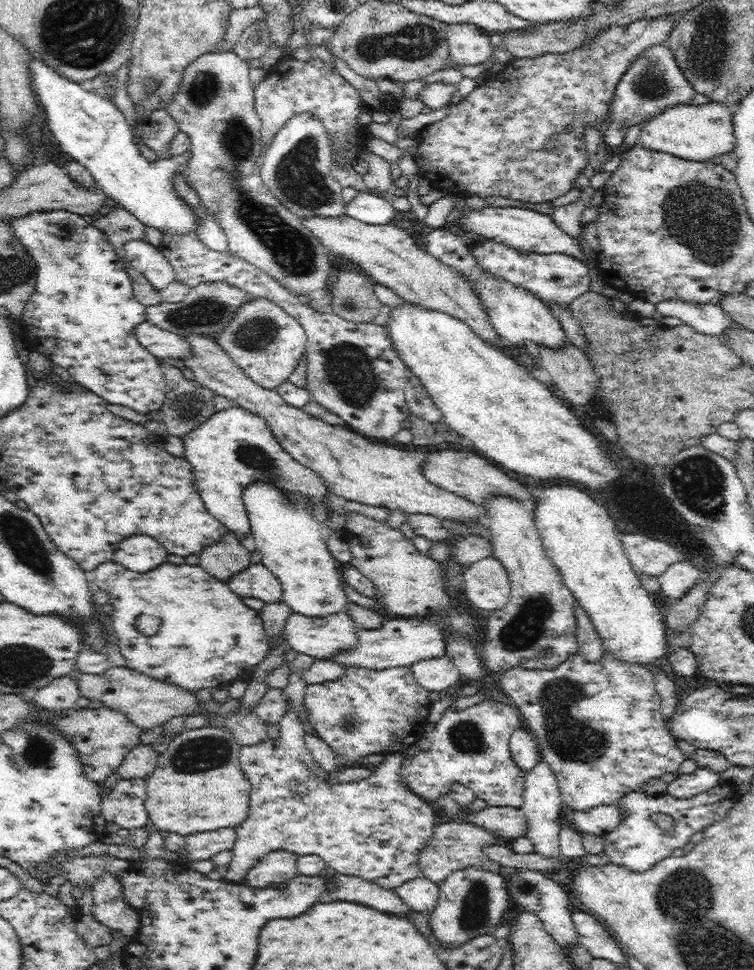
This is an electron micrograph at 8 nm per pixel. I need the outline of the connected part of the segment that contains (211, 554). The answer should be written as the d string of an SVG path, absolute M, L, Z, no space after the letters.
M229 531L200 552L199 565L208 574L226 581L250 566L250 556L251 552L242 544L241 538Z

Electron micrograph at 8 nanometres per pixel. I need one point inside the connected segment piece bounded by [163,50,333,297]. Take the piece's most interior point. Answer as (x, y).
(215, 107)

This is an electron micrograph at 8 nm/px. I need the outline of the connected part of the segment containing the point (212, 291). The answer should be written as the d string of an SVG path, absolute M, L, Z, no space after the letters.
M224 281L201 282L198 286L189 288L188 294L180 302L160 302L160 305L146 307L145 318L146 321L181 337L192 334L214 337L230 324L239 307L252 298L252 295Z

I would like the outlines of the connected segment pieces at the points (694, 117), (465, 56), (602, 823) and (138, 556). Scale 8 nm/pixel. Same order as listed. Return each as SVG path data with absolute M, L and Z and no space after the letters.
M714 101L697 106L690 103L674 105L644 123L638 143L644 148L673 154L684 160L710 160L734 150L736 137L732 114L724 104Z
M454 23L447 27L447 45L456 67L484 65L493 55L490 35L468 23Z
M564 804L562 813L578 832L588 832L601 837L614 830L623 819L619 804L604 804L590 810L572 810Z
M132 535L118 543L115 561L134 572L148 572L166 561L167 550L148 535Z

